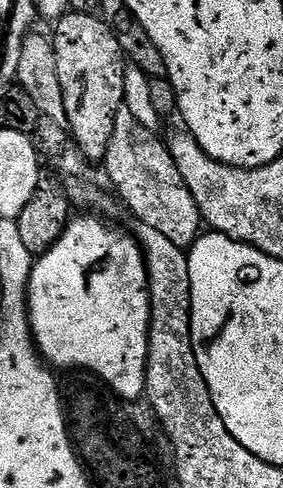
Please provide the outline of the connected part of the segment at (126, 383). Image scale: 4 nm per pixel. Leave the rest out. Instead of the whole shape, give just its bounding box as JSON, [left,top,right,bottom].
[29,216,151,402]

